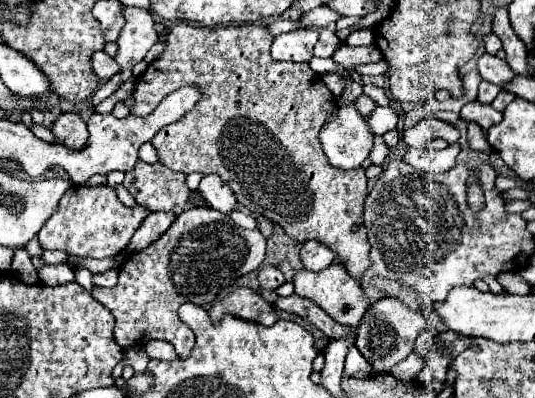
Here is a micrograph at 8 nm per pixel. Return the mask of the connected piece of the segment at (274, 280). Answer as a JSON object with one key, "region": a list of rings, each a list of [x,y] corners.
{"region":[[[265,265],[265,267],[259,271],[257,281],[259,281],[261,289],[265,289],[265,291],[273,291],[273,289],[277,289],[279,285],[285,283],[285,277],[283,277],[283,273],[281,273],[277,267],[273,267],[273,265]]]}

